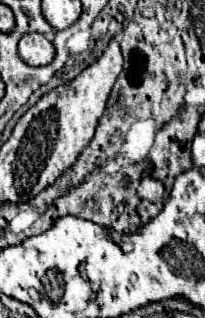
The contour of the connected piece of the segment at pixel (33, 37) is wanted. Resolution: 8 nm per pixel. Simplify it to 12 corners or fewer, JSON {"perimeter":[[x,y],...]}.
{"perimeter":[[27,33],[17,45],[19,57],[33,67],[51,63],[53,43]]}

